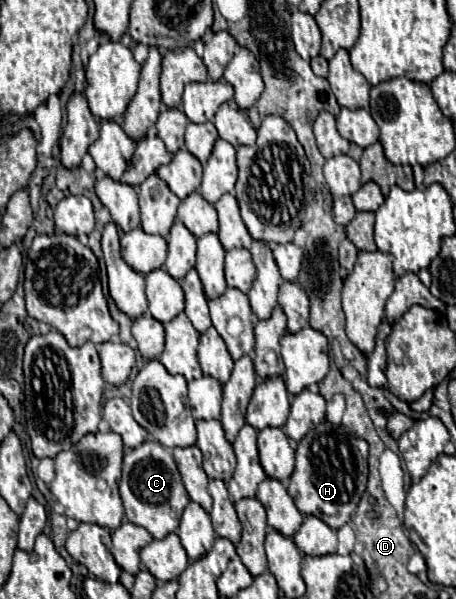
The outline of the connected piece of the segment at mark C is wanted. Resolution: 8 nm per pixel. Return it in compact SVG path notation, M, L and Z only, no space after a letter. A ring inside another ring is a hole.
M145 440L141 446L125 452L119 494L129 522L147 528L153 538L163 538L173 532L179 526L183 508L189 504L189 494L181 482L173 454L153 440Z

